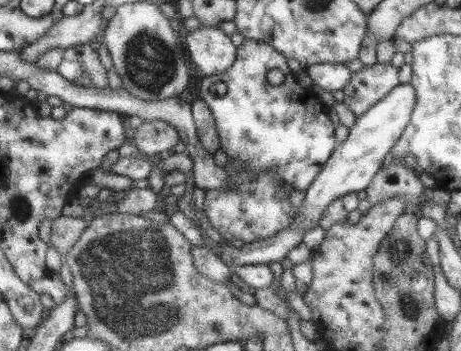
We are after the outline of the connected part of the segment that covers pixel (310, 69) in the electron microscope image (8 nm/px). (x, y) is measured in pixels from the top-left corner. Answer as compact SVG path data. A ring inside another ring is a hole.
M315 63L304 68L306 75L311 79L313 85L318 85L324 91L334 93L342 89L348 79L350 70L343 63Z

